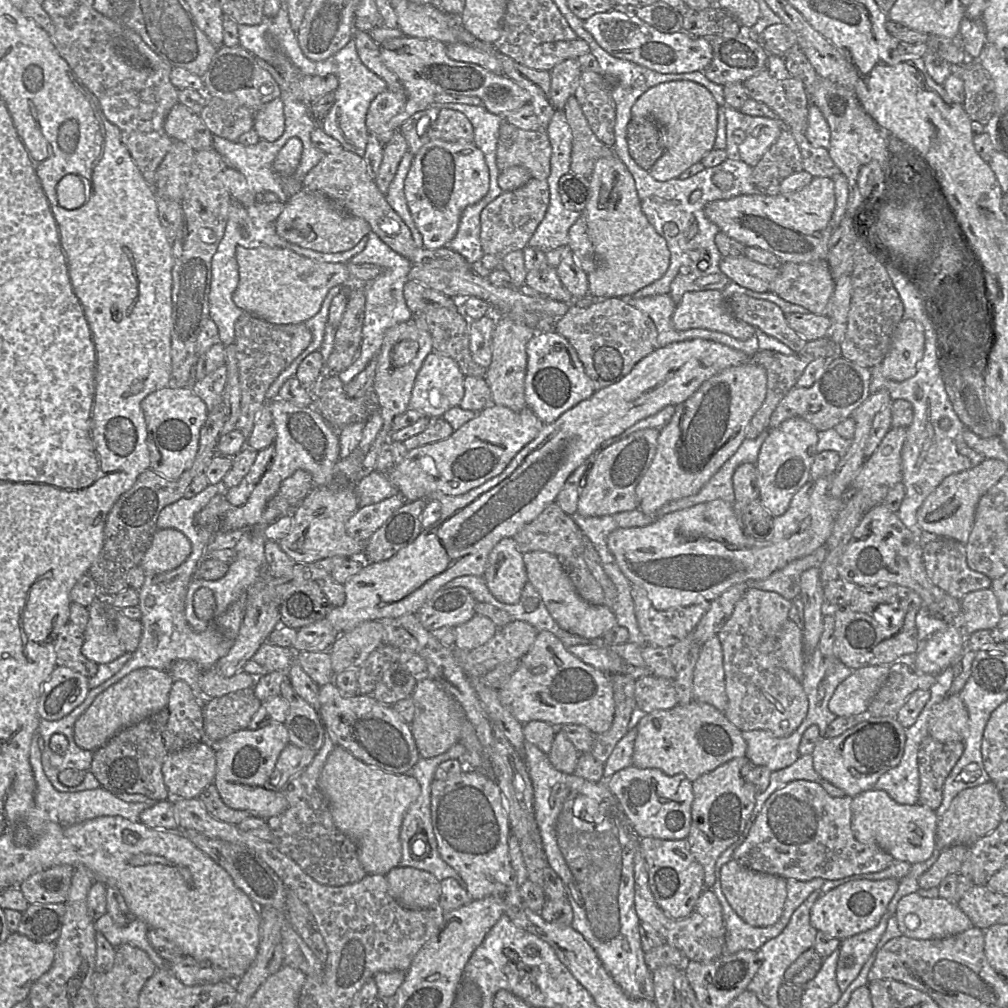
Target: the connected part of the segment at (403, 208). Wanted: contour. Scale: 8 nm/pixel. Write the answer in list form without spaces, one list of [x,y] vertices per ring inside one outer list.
[[[409,150],[403,155],[394,179],[384,195],[388,204],[409,227],[413,240],[418,247],[423,247],[422,235],[418,231],[411,216],[404,191],[404,182],[412,165],[414,155]]]

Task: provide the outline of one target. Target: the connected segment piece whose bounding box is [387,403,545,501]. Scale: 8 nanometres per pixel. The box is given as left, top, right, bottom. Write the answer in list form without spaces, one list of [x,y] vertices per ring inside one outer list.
[[[490,403],[448,438],[408,451],[403,461],[388,471],[388,479],[407,501],[427,500],[434,494],[463,495],[500,475],[544,425],[528,407],[514,411]]]

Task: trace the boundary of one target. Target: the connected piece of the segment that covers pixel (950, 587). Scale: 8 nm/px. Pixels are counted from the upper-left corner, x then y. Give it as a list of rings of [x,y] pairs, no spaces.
[[[938,537],[923,544],[923,561],[929,579],[959,600],[971,591],[991,587],[987,575],[969,568],[965,545],[955,539]]]

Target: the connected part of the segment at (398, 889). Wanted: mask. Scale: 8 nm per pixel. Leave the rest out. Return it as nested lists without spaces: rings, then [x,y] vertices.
[[[397,866],[386,879],[390,895],[405,908],[418,910],[439,904],[440,881],[428,871]]]

